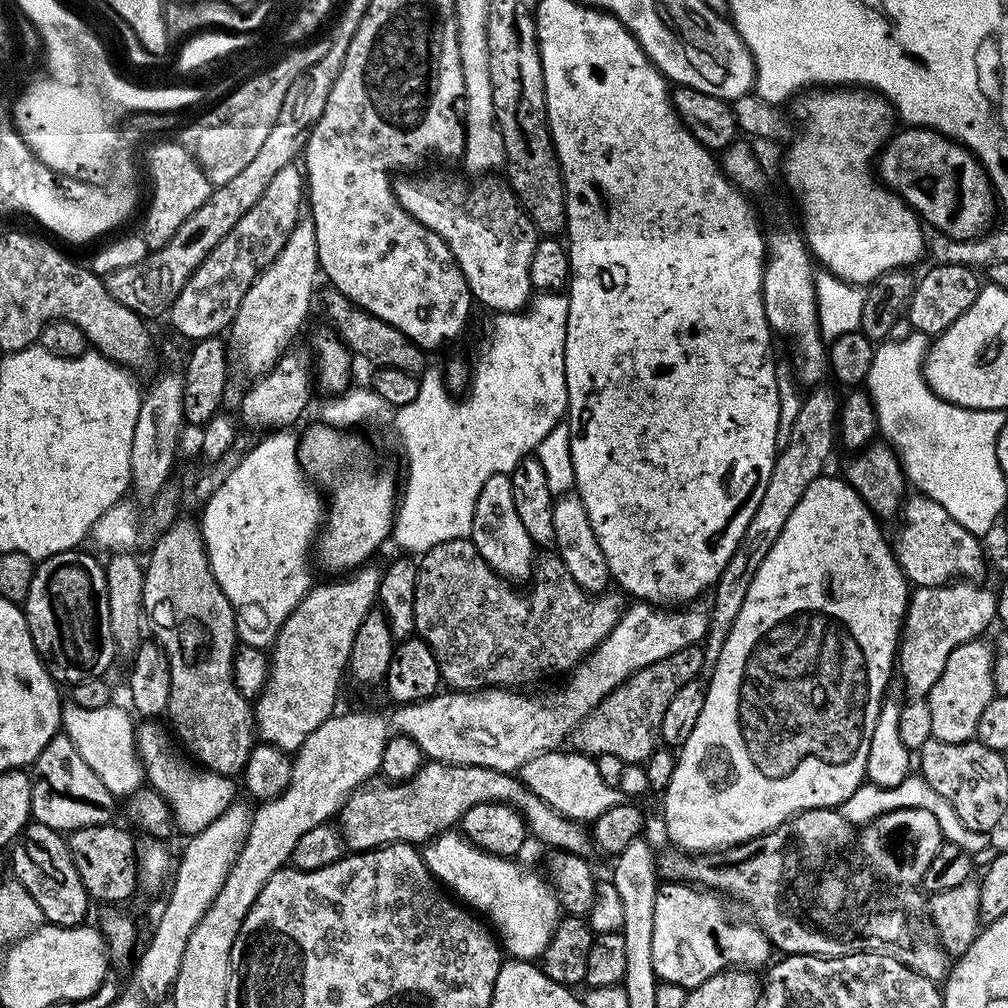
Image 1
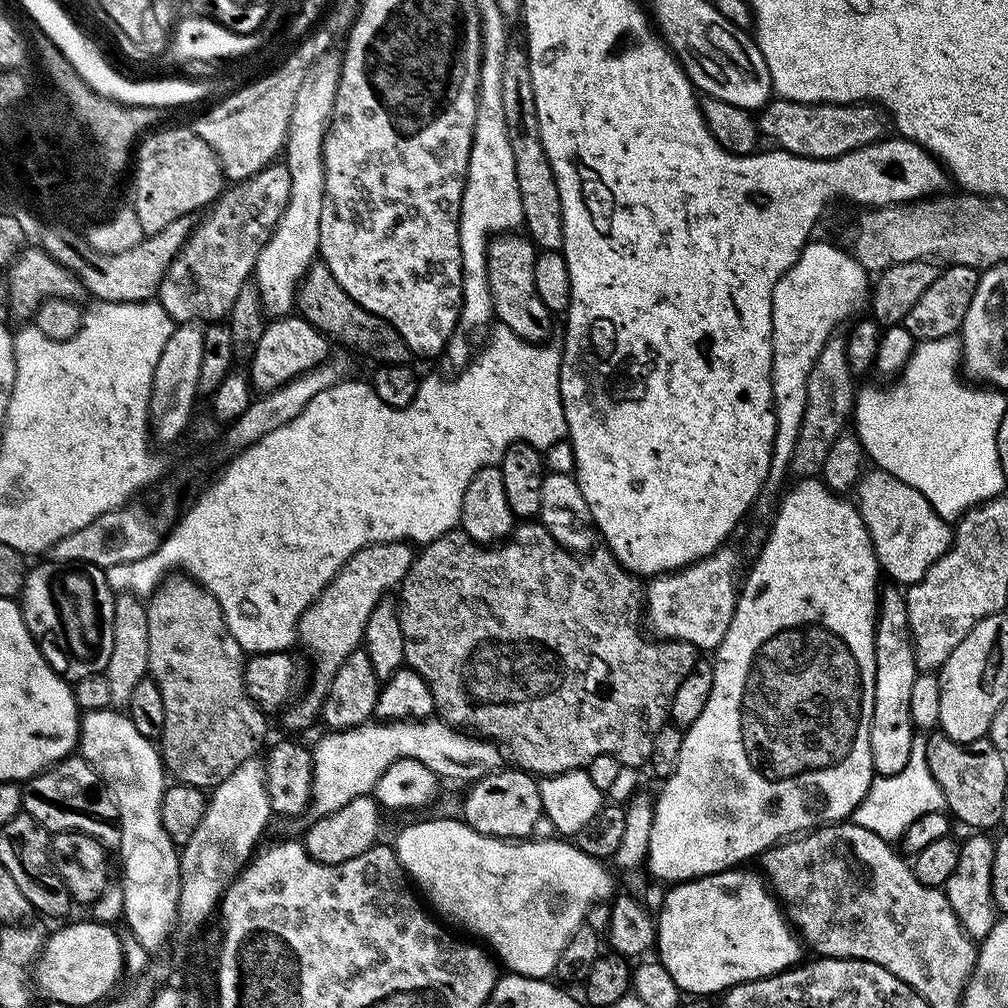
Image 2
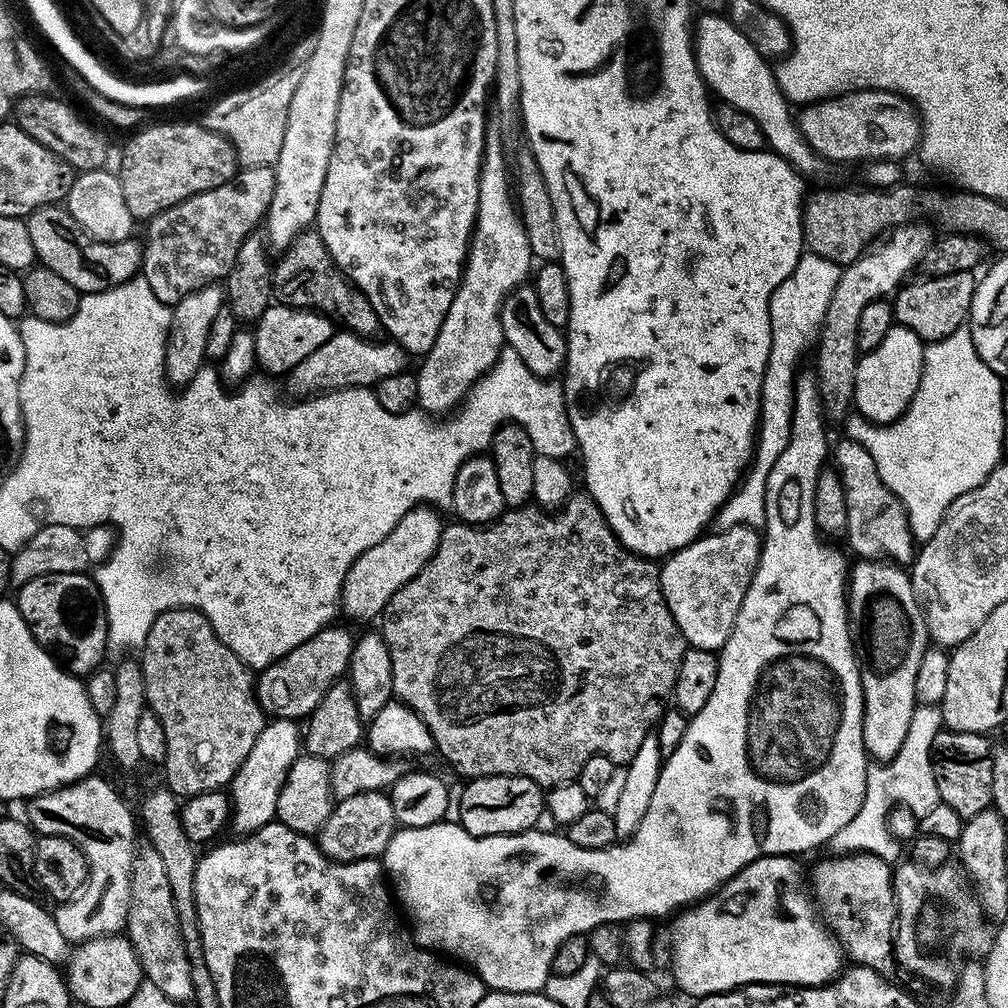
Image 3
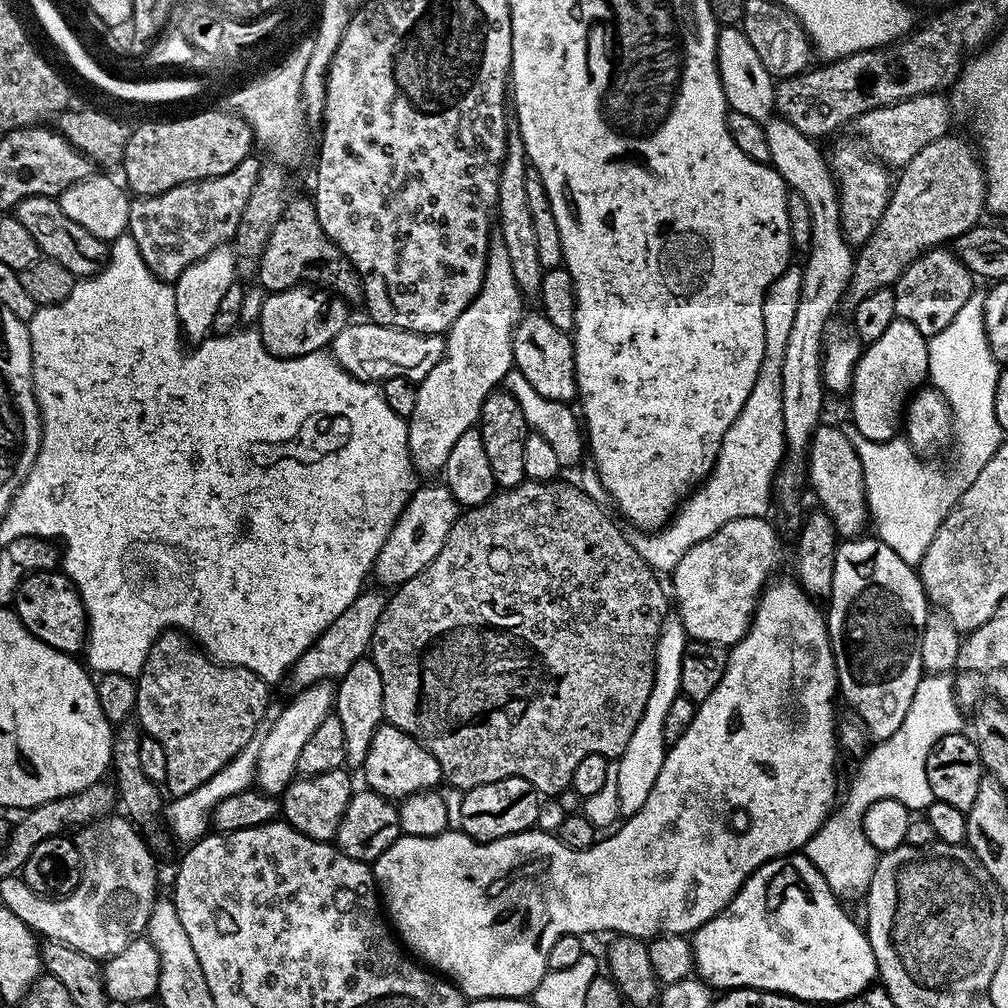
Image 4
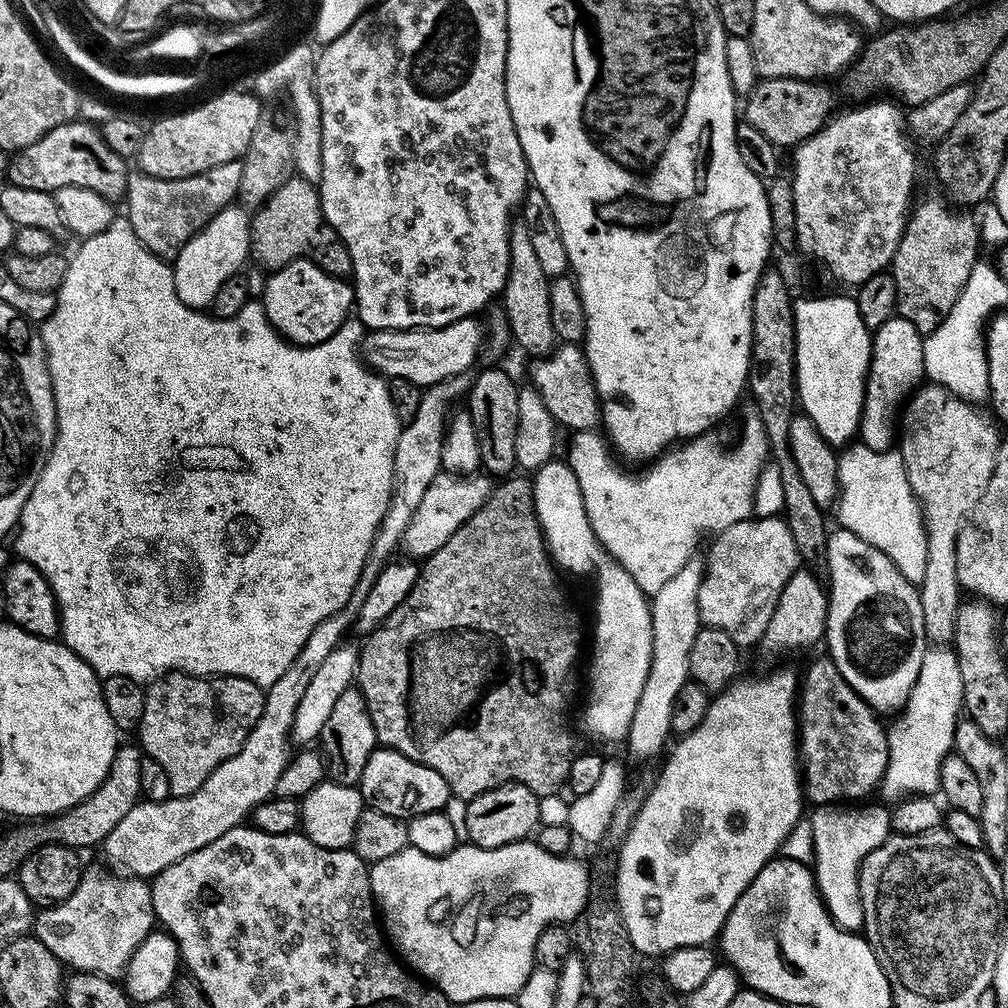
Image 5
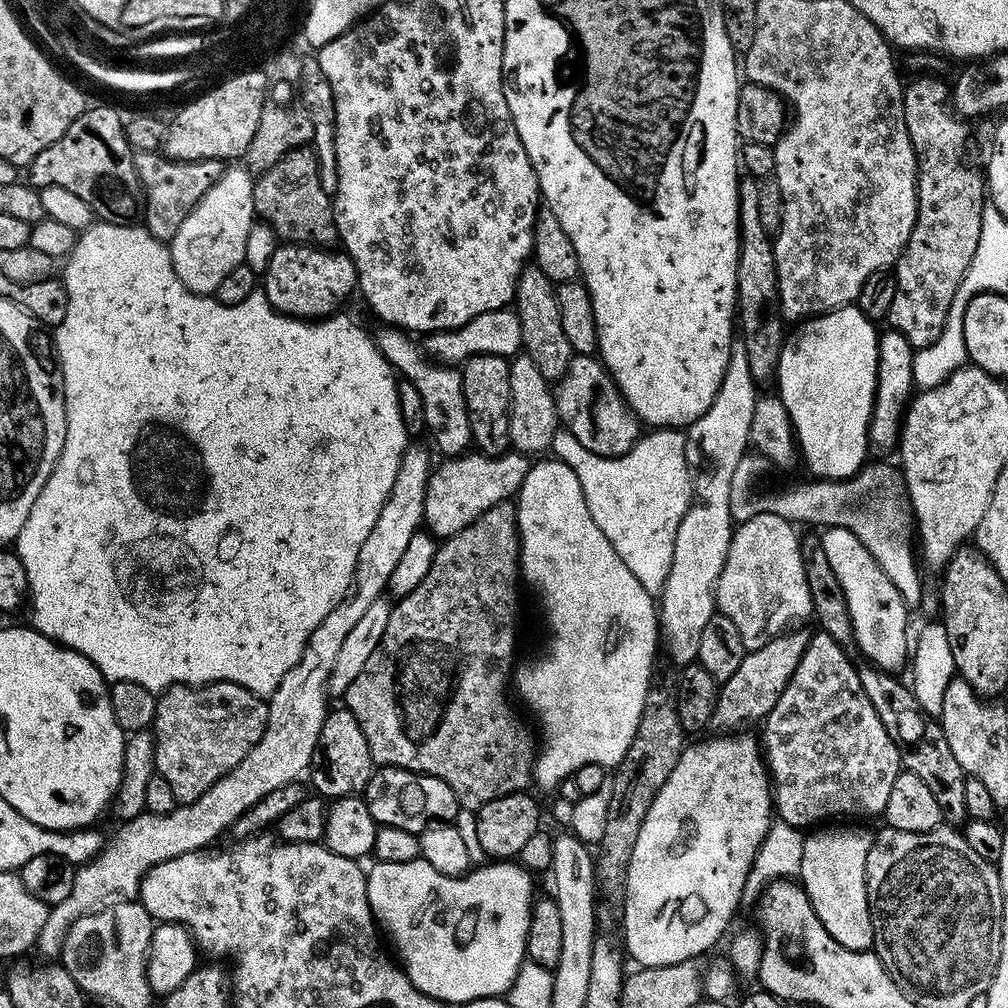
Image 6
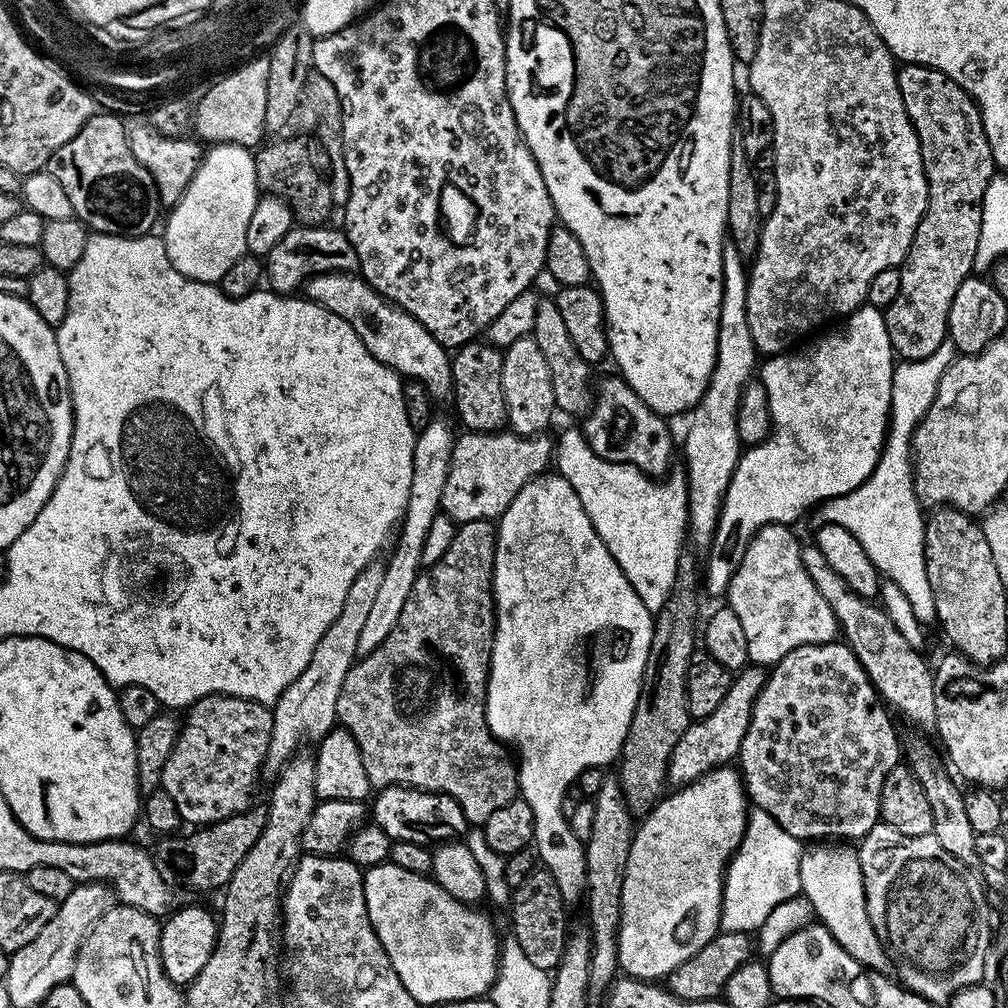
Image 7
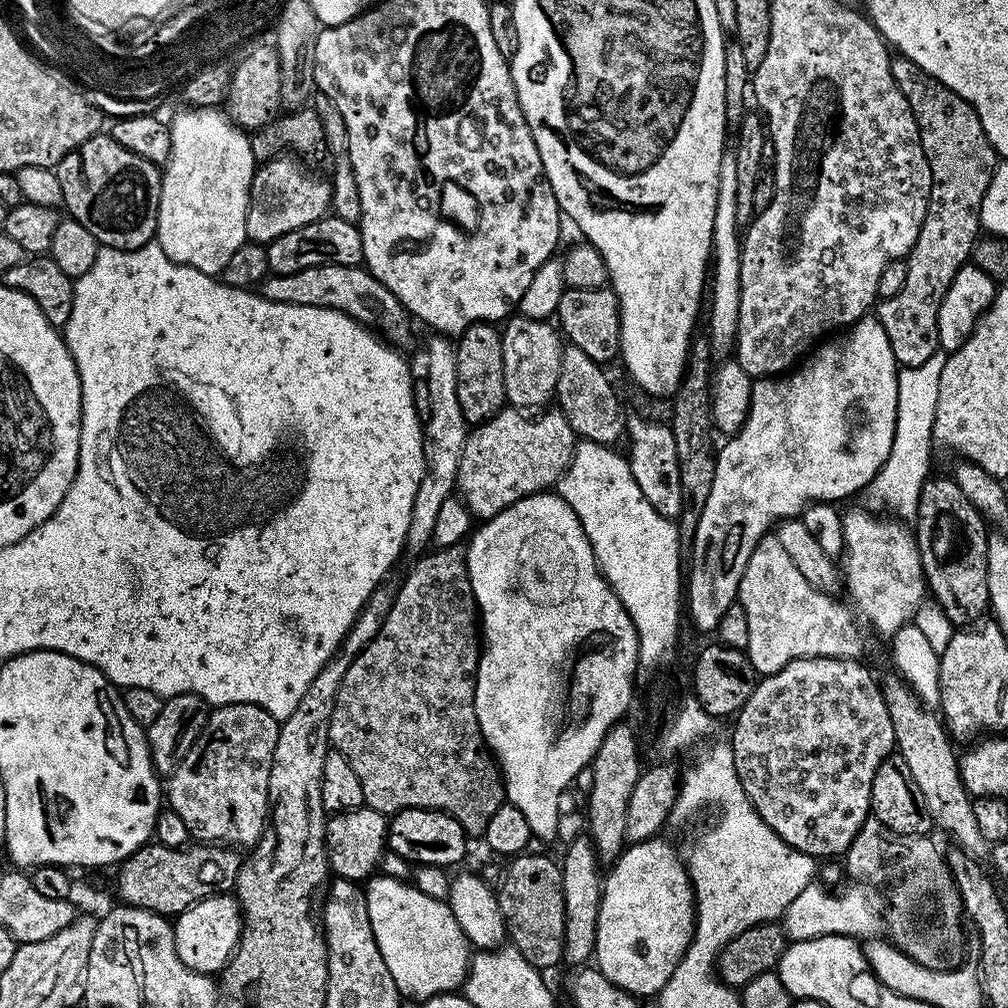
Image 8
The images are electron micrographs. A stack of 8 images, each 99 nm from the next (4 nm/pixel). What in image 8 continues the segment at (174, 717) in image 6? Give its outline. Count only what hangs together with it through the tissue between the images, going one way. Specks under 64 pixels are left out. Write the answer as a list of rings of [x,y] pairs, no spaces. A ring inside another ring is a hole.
[[[221,704],[213,707],[202,734],[190,746],[184,761],[166,780],[166,804],[186,822],[193,841],[221,846],[251,849],[264,835],[270,819],[268,787],[274,746],[278,742],[281,721],[274,719],[262,706],[253,704]]]

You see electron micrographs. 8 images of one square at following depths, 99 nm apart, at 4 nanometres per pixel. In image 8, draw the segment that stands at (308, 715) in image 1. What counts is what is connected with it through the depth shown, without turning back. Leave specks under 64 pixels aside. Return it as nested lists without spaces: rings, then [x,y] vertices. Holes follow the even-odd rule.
[[[505,406],[501,408],[499,414],[485,420],[483,424],[475,425],[469,431],[466,446],[462,450],[462,462],[458,466],[456,486],[460,499],[471,510],[477,521],[486,521],[509,508],[514,502],[533,496],[535,492],[551,489],[560,479],[560,475],[570,466],[572,457],[576,454],[578,437],[572,431],[570,422],[566,422],[566,418],[559,410],[548,411],[544,410],[533,415],[536,417],[531,420],[528,417],[531,415]]]

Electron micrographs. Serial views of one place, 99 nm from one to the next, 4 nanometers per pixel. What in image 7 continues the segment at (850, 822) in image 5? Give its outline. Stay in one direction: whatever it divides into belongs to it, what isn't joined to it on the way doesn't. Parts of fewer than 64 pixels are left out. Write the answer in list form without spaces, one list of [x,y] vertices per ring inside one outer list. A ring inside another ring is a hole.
[[[834,842],[805,847],[800,856],[799,882],[815,917],[855,961],[869,971],[885,974],[893,971],[887,948],[878,938],[866,910],[864,875],[859,853],[853,847]]]

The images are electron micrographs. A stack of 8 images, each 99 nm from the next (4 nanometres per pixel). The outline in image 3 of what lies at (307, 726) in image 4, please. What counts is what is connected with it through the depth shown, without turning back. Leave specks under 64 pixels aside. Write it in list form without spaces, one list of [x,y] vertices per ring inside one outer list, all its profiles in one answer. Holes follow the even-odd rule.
[[[272,718],[265,723],[262,734],[258,734],[258,742],[254,742],[254,750],[246,754],[246,762],[242,762],[230,785],[230,828],[231,831],[236,831],[233,833],[254,832],[257,828],[276,820],[278,794],[282,790],[282,782],[286,782],[286,774],[301,752],[302,728],[297,721]]]

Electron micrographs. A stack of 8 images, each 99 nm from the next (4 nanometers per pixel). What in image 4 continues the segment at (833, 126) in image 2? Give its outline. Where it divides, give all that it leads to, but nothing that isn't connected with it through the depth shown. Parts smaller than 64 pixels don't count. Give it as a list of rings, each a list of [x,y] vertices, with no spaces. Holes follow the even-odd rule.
[[[927,92],[902,102],[894,102],[890,106],[878,106],[874,110],[866,110],[854,121],[856,132],[861,136],[863,147],[875,156],[881,164],[892,170],[899,170],[918,154],[930,142],[949,135],[948,123],[954,120],[947,95],[940,92]]]

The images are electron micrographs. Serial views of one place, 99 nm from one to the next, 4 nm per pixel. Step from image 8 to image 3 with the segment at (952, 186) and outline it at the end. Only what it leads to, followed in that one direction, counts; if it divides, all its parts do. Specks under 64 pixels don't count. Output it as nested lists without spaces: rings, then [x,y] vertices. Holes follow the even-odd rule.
[[[963,272],[919,279],[913,284],[905,283],[895,293],[892,304],[895,323],[908,327],[924,342],[944,339],[959,328],[965,327],[971,302],[974,300],[977,277],[971,272]]]

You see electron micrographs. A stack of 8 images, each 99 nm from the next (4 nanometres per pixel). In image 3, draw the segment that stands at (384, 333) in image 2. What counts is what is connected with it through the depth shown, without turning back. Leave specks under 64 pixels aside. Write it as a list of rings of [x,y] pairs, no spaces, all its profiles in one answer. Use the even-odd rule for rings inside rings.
[[[309,230],[300,233],[291,246],[283,249],[281,256],[284,257],[275,261],[272,270],[272,295],[279,303],[331,313],[337,321],[340,319],[344,323],[341,325],[347,331],[359,336],[376,338],[381,335],[382,325],[374,306],[370,306],[366,294],[362,294],[362,290],[336,265],[334,258],[330,258],[330,250],[326,250],[319,232]]]

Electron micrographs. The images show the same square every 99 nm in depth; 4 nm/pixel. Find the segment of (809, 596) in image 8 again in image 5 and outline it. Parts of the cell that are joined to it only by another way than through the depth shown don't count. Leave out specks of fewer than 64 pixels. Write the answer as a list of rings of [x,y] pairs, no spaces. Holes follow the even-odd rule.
[[[775,516],[739,520],[734,526],[718,533],[713,540],[716,541],[706,555],[704,577],[698,586],[700,623],[709,628],[726,630],[726,634],[730,634],[730,638],[734,638],[741,649],[748,650],[751,644],[752,647],[759,645],[767,623],[778,606],[783,587],[801,563],[800,554],[795,548],[794,537],[787,528],[786,520]]]

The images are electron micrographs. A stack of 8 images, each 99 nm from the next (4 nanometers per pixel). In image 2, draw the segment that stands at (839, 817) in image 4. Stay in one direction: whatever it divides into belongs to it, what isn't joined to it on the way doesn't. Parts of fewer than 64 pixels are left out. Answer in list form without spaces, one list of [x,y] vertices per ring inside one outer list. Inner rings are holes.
[[[920,738],[913,739],[910,750],[910,762],[898,774],[893,776],[876,776],[872,781],[866,798],[852,813],[851,823],[862,826],[884,840],[896,842],[907,832],[908,827],[918,818],[931,812],[944,812],[948,803],[934,778],[930,774],[930,766],[926,762],[926,743]]]

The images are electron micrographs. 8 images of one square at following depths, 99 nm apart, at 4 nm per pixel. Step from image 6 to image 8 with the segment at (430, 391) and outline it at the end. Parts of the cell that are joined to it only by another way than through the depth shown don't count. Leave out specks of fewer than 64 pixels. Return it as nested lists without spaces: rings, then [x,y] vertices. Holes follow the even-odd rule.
[[[323,264],[306,266],[306,270],[298,270],[294,274],[269,274],[259,285],[258,292],[270,302],[333,308],[344,312],[365,328],[379,330],[383,339],[393,346],[408,344],[412,340],[413,321],[398,302],[398,298],[394,298],[394,294],[390,294],[390,290],[386,290],[386,286],[382,286],[382,282],[378,282],[378,278],[374,278],[374,274],[370,274],[360,264]]]

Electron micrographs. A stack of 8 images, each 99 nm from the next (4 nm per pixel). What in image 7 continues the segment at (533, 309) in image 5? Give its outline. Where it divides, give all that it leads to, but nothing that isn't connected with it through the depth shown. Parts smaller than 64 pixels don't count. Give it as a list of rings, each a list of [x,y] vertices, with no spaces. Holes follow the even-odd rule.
[[[541,299],[538,314],[534,314],[534,326],[530,334],[534,342],[538,342],[542,355],[546,358],[546,366],[550,369],[550,382],[554,386],[554,402],[557,409],[561,413],[569,412],[577,418],[583,417],[594,403],[594,379],[592,380],[594,368],[586,362],[586,358],[582,358],[582,354],[578,354],[578,350],[574,347],[555,299]]]

